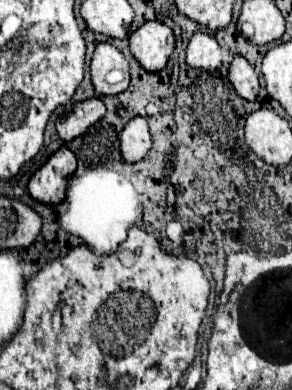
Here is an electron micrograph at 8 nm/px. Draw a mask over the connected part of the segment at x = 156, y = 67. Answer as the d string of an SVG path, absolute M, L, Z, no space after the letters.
M145 22L129 36L129 48L147 72L159 72L167 66L169 56L175 50L175 36L163 22Z

